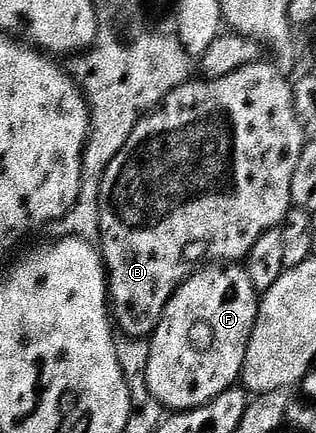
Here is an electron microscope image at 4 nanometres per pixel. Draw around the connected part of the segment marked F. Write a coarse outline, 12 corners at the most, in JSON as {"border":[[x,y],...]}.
{"border":[[240,264],[197,269],[150,336],[161,406],[241,381],[260,311]]}

